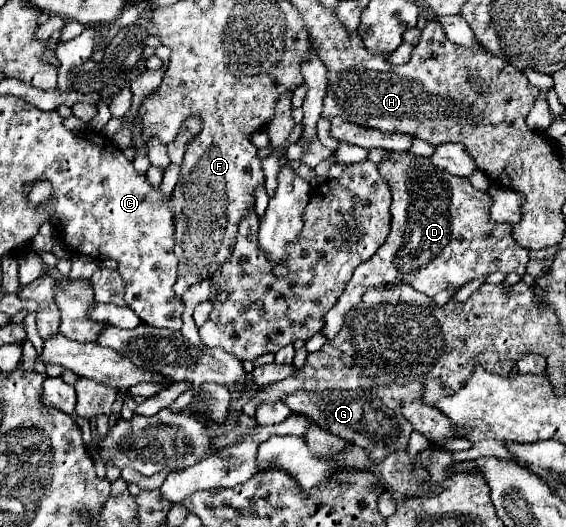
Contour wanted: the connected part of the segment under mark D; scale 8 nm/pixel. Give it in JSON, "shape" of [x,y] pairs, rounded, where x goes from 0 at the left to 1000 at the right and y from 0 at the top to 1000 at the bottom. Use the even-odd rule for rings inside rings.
{"shape":[[[680,287],[680,302],[670,309],[670,328],[684,343],[691,359],[691,435],[684,446],[684,457],[666,472],[666,480],[638,499],[620,533],[613,537],[606,560],[592,575],[592,583],[574,598],[574,617],[567,624],[571,639],[578,647],[588,647],[588,639],[599,632],[602,613],[610,609],[613,590],[634,579],[645,552],[663,548],[666,541],[701,541],[701,537],[723,537],[733,552],[751,556],[769,571],[769,579],[786,579],[800,552],[814,541],[846,529],[860,518],[885,514],[885,518],[913,518],[924,526],[928,503],[935,495],[935,476],[917,469],[903,450],[903,427],[878,427],[864,419],[864,389],[867,374],[857,362],[839,359],[822,336],[804,336],[797,328],[786,328],[783,321],[765,317],[751,298],[726,298],[719,290],[687,290]]]}

